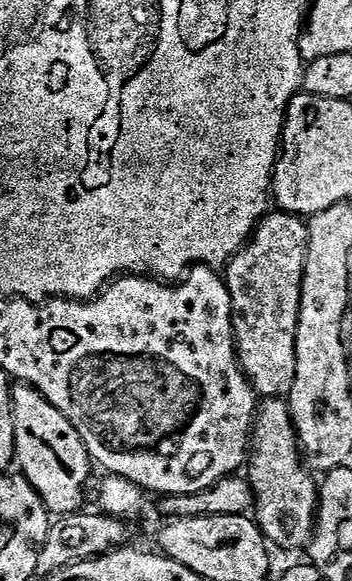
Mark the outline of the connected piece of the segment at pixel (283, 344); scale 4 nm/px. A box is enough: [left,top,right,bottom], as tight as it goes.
[226,211,308,399]

